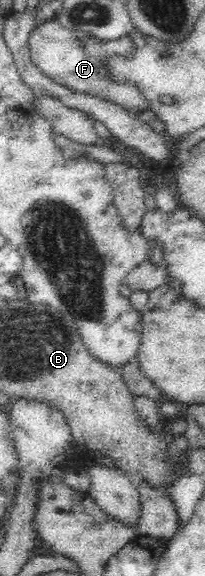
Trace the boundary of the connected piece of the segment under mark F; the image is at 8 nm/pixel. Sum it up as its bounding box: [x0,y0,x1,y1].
[28,18,151,114]

